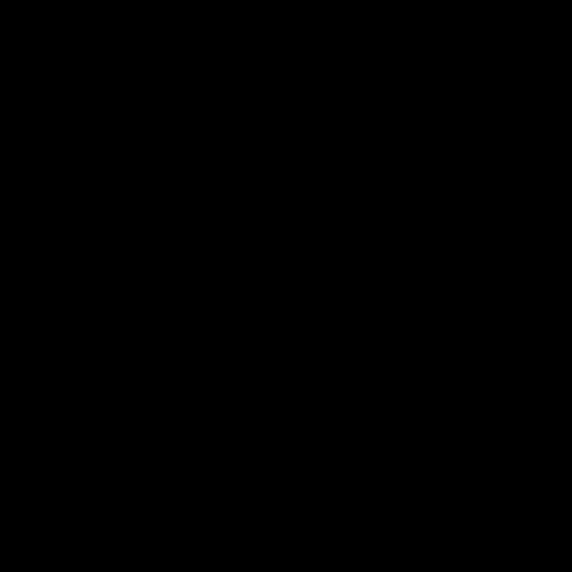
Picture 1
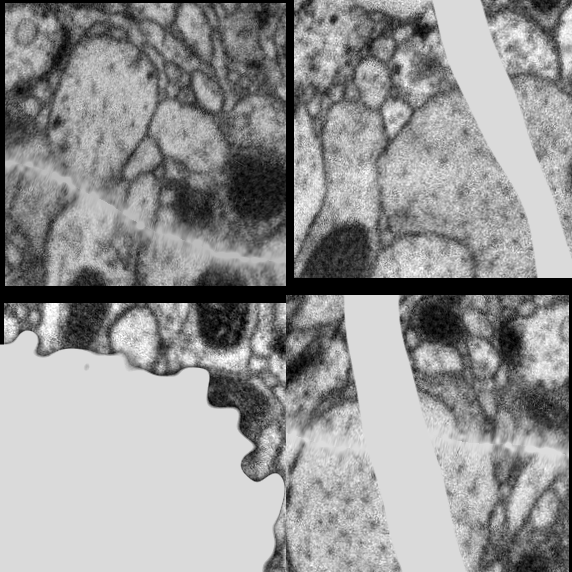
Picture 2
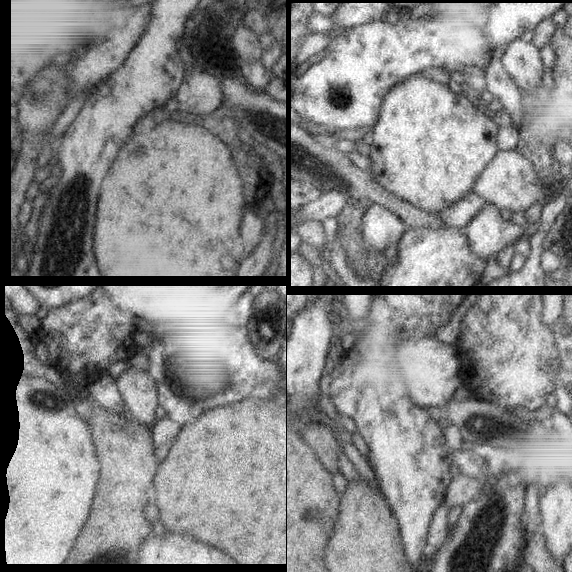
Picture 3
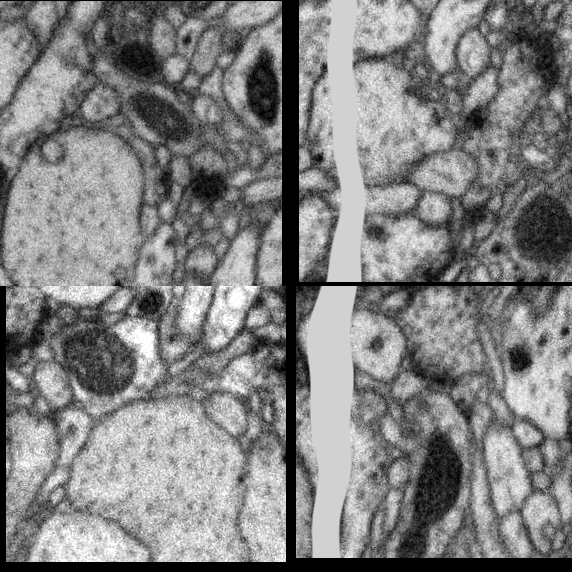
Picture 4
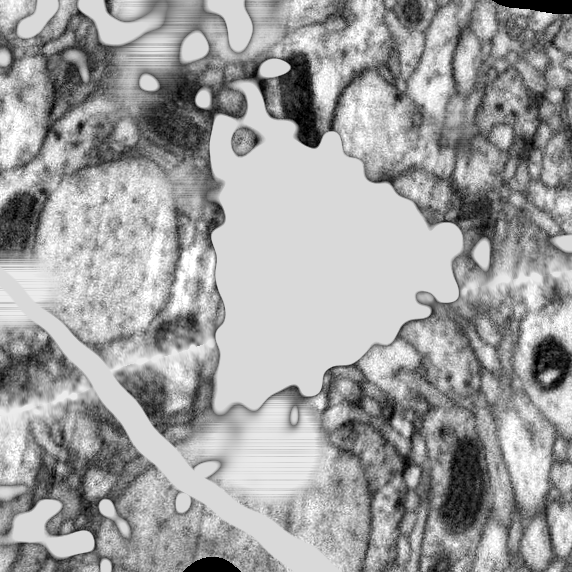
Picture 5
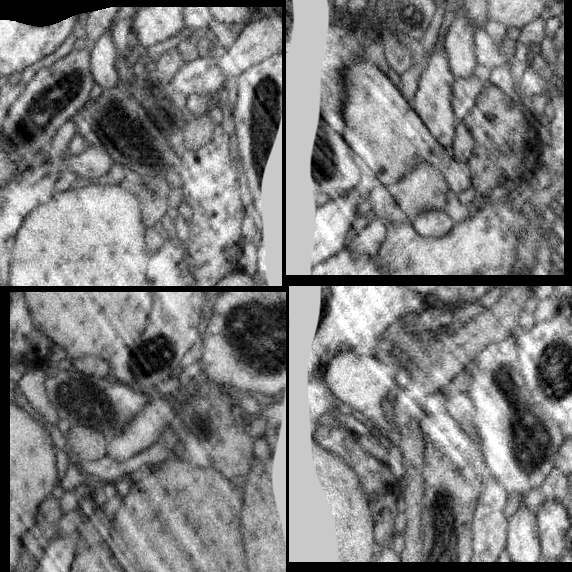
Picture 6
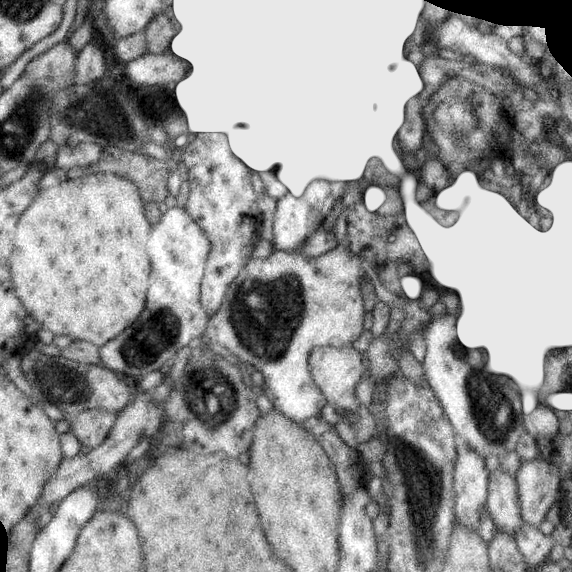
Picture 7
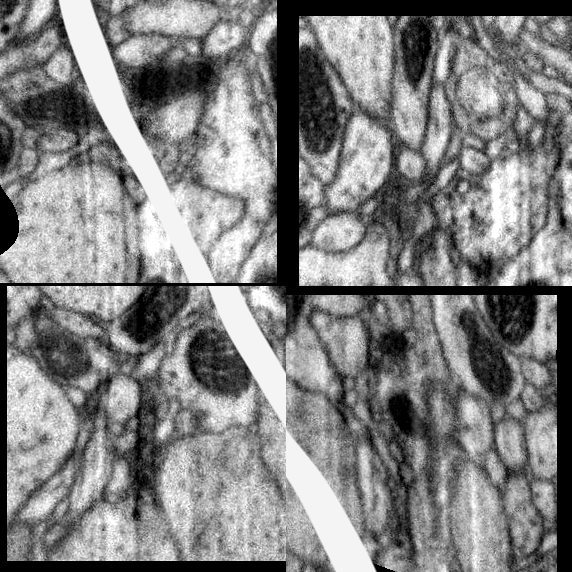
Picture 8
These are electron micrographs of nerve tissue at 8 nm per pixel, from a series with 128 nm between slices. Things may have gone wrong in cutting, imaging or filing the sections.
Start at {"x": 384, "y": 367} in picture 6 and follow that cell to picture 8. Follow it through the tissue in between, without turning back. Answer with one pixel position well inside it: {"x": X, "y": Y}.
{"x": 346, "y": 341}

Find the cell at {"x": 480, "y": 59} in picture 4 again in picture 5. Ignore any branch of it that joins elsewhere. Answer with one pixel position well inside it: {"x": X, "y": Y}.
{"x": 468, "y": 60}

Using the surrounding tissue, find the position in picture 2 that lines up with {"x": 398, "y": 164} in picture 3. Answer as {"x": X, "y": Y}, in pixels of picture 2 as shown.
{"x": 75, "y": 114}

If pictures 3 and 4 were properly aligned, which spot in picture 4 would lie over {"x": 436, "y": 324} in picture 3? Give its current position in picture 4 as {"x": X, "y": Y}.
{"x": 391, "y": 301}

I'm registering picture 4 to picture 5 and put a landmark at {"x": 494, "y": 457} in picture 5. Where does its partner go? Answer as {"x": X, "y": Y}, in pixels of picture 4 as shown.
{"x": 467, "y": 430}

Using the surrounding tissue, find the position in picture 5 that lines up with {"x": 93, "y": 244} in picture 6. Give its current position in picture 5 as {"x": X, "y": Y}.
{"x": 112, "y": 222}

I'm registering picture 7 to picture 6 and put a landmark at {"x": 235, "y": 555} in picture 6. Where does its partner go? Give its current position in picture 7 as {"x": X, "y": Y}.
{"x": 256, "y": 535}

